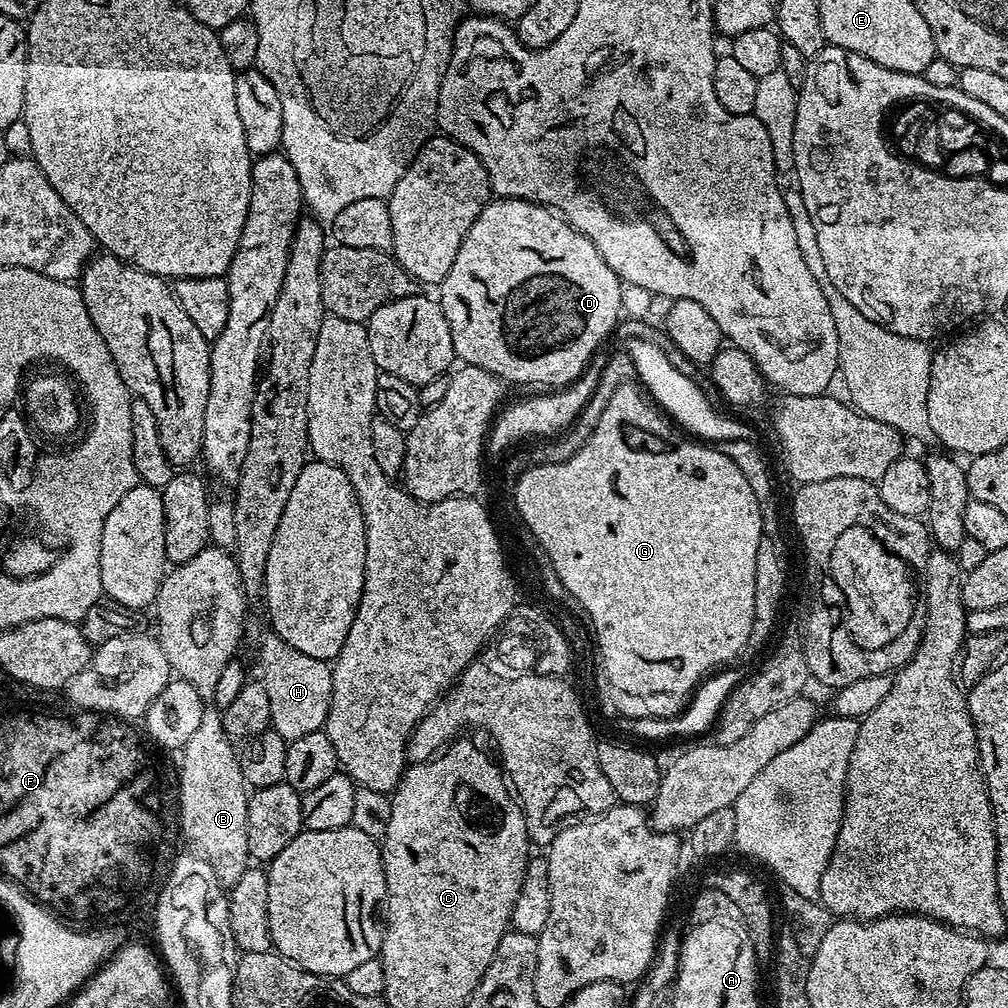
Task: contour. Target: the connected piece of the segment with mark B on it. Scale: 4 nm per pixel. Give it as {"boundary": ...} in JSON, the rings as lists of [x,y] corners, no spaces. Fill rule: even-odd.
{"boundary":[[[204,711],[202,722],[198,722],[190,742],[183,746],[178,779],[178,801],[184,805],[187,835],[204,847],[207,864],[225,886],[238,882],[250,866],[246,846],[246,806],[250,792],[242,778],[237,749],[232,744],[224,732],[221,713]],[[200,792],[208,792],[208,796],[200,796]]]}

